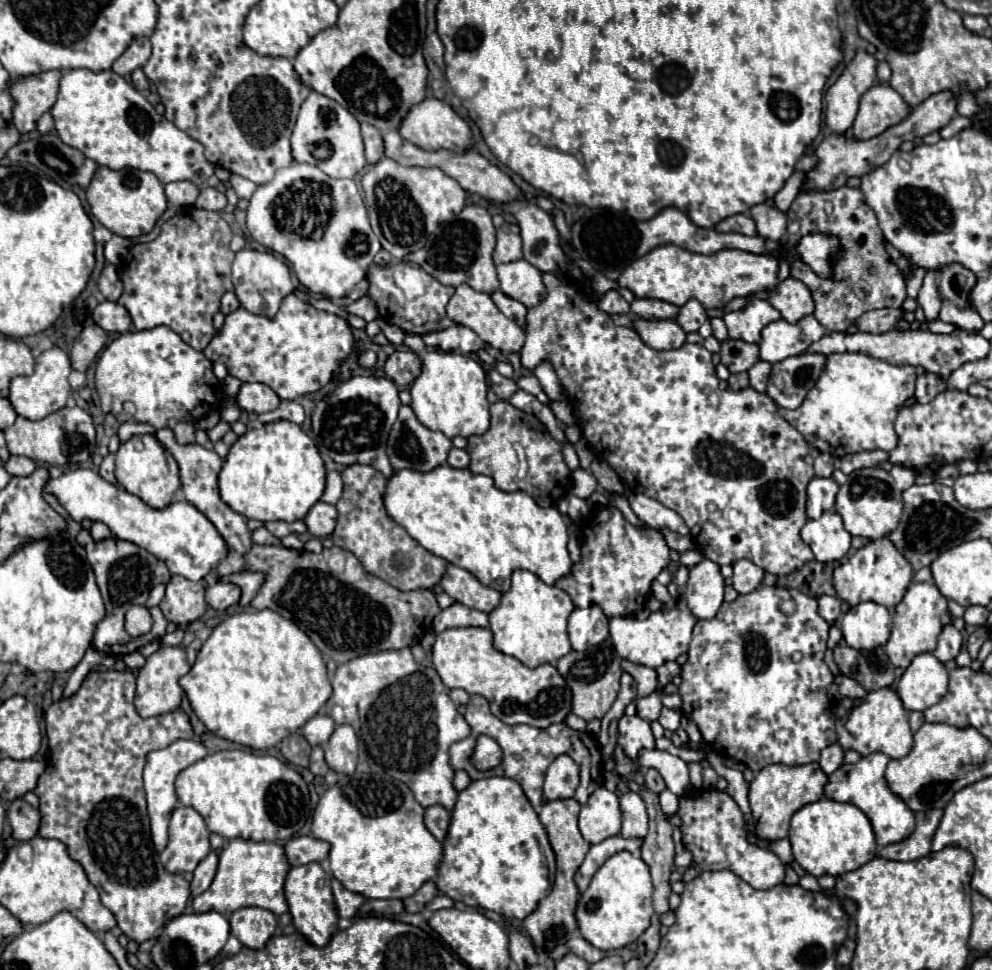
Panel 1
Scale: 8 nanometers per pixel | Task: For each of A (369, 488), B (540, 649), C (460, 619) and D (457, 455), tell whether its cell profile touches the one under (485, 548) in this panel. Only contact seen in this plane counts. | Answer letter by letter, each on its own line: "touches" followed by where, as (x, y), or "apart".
A: touches (406, 530)
B: touches (528, 571)
C: apart
D: touches (456, 467)

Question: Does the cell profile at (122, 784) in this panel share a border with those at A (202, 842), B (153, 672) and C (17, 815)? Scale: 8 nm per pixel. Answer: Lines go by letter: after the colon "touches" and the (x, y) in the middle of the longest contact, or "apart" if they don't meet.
A: touches (167, 869)
B: touches (150, 716)
C: touches (39, 821)

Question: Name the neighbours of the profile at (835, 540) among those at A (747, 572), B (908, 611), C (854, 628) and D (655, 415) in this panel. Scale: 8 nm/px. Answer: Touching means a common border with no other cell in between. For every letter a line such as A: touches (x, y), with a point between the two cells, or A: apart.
A: apart
B: apart
C: apart
D: touches (804, 541)

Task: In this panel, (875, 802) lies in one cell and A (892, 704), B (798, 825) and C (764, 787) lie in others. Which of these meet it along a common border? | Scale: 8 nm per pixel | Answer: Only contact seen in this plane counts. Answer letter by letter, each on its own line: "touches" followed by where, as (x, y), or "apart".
A: touches (877, 751)
B: touches (858, 809)
C: touches (825, 785)

